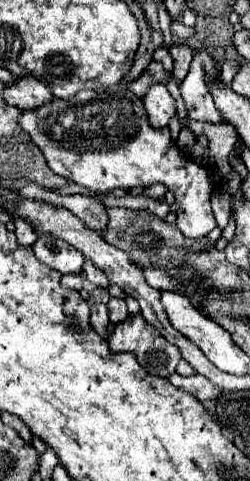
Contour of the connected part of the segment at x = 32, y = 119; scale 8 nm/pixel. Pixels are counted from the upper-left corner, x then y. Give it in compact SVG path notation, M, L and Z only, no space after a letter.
M114 85L110 89L82 91L70 101L58 101L54 97L38 109L22 111L18 125L30 135L56 175L88 187L94 193L106 193L116 187L134 189L164 183L174 193L178 203L176 225L186 237L202 239L216 227L210 209L214 183L208 181L208 169L172 145L168 127L152 129L146 121L142 99L134 97L126 87Z

